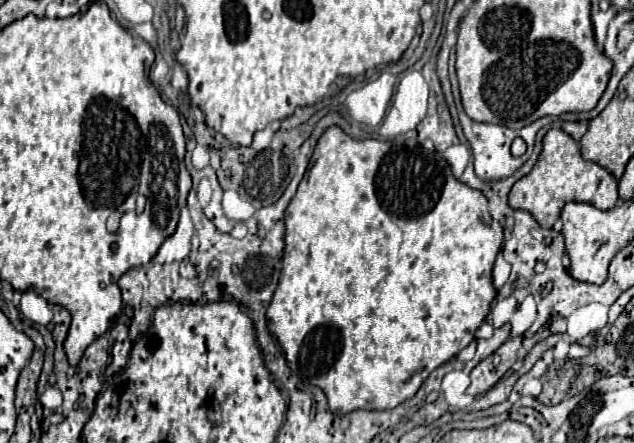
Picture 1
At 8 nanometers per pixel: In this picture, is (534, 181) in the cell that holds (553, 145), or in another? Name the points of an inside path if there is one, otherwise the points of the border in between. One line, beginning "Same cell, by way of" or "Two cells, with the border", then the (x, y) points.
Same cell, by way of (542, 164)

